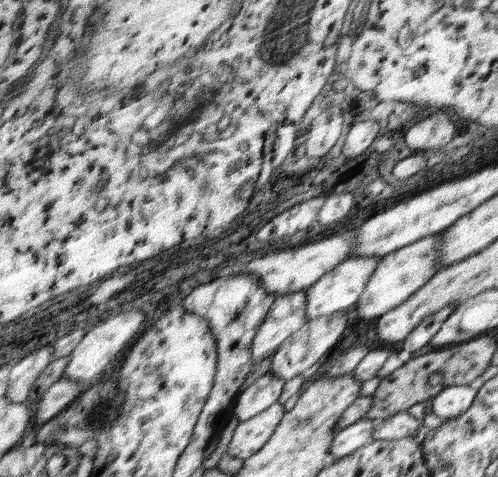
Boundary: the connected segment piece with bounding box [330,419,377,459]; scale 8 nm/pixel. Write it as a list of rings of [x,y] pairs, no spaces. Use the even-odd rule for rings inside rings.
[[[361,419],[339,430],[330,444],[330,455],[334,455],[334,459],[341,459],[358,447],[371,443],[372,430],[376,424],[376,421]]]

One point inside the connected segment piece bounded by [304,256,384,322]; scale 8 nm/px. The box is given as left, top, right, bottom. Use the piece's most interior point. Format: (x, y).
(340, 288)

